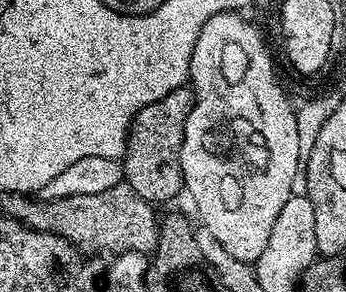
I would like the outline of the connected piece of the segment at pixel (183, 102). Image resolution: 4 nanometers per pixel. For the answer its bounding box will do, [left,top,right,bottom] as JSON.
[123,88,192,201]

